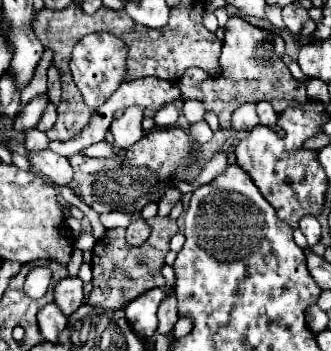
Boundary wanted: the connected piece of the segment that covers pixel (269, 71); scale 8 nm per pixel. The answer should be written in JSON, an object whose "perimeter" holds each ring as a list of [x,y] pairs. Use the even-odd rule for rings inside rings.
{"perimeter":[[[238,16],[228,18],[228,24],[224,28],[224,46],[220,54],[220,66],[222,76],[212,78],[206,76],[202,70],[186,70],[184,76],[178,80],[182,98],[196,98],[206,104],[206,110],[212,110],[220,118],[220,128],[228,130],[232,114],[238,106],[244,102],[260,102],[268,100],[276,114],[282,114],[286,108],[292,106],[304,106],[308,102],[306,96],[306,84],[302,80],[294,80],[286,64],[282,62],[284,56],[284,40],[278,34],[270,34],[262,28],[250,26]]]}

